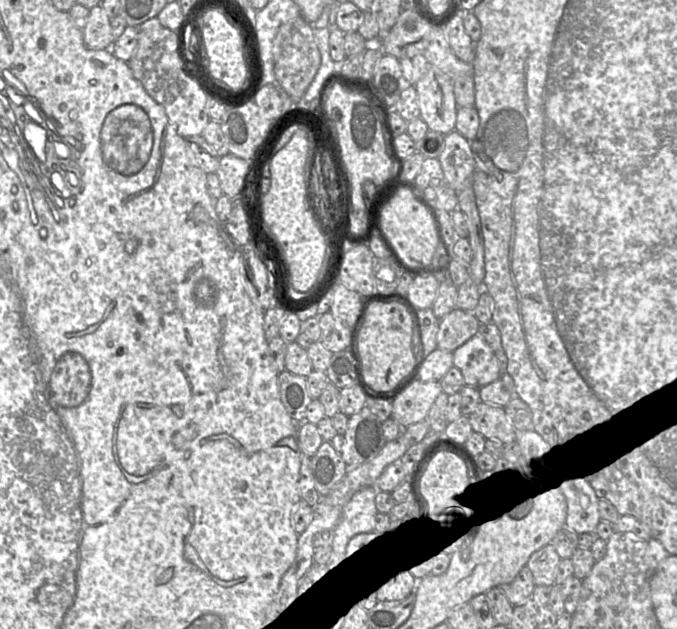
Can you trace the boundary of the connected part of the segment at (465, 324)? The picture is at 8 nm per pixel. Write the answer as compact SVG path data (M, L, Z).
M455 308L439 319L437 346L439 349L454 352L465 342L475 336L480 322L472 312Z

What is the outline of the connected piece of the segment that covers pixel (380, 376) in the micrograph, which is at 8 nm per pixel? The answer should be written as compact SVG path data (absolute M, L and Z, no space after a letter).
M373 302L367 309L358 333L358 353L366 382L374 389L388 390L397 386L415 367L412 350L414 320L399 302Z

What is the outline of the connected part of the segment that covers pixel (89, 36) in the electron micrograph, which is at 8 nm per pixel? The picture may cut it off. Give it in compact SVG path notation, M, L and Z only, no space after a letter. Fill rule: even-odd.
M101 5L90 9L89 16L83 27L83 39L90 49L110 49L113 45L113 36L110 18Z

